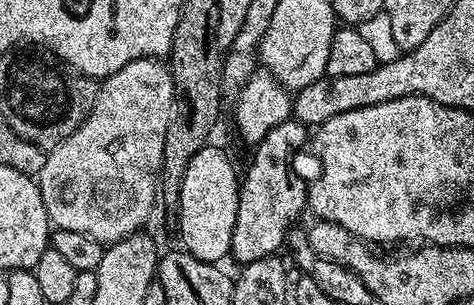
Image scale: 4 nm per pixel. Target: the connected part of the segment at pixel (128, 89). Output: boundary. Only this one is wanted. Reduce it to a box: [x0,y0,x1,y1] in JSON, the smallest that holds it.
[35,58,179,244]

